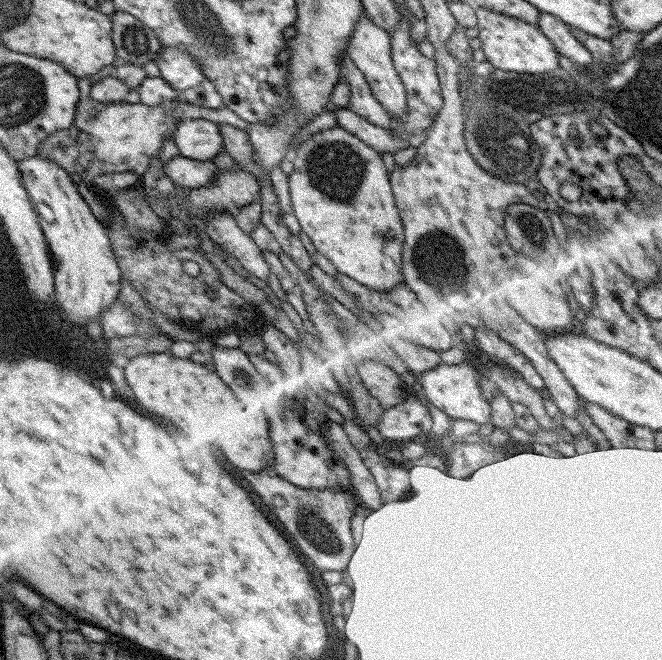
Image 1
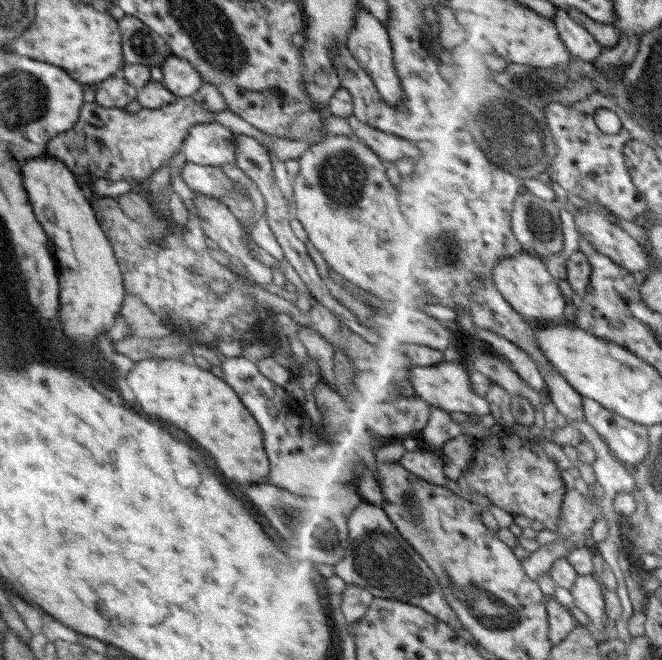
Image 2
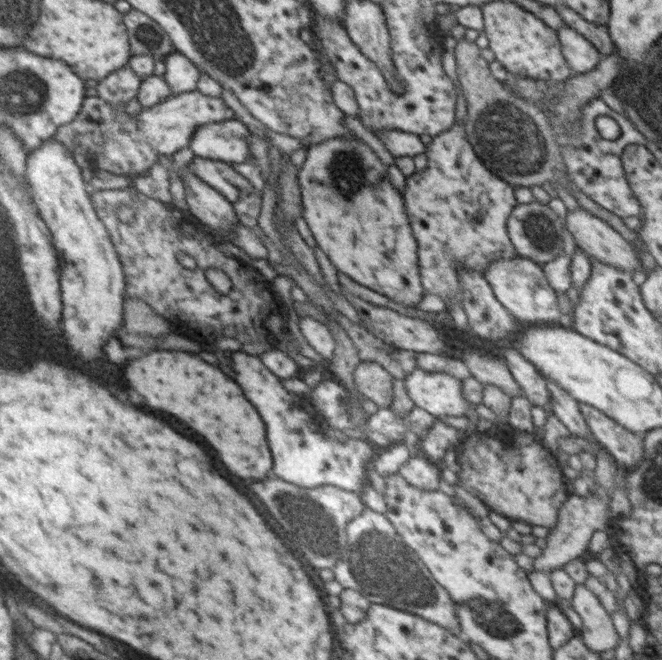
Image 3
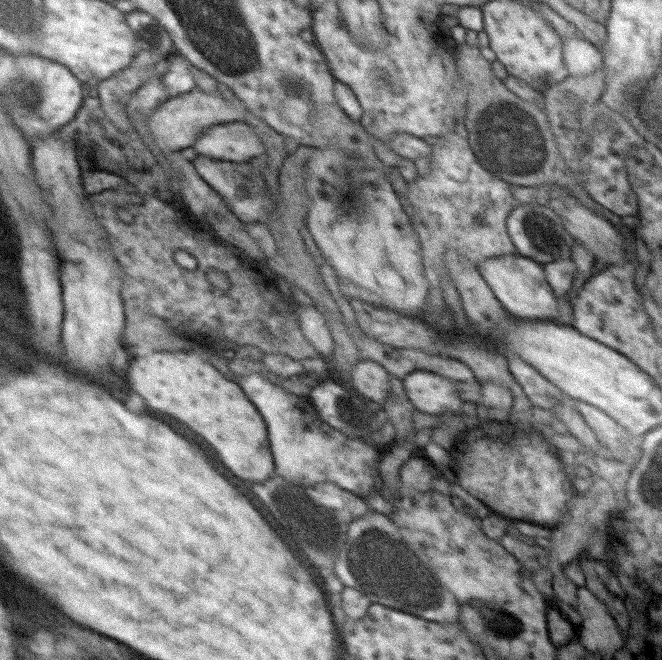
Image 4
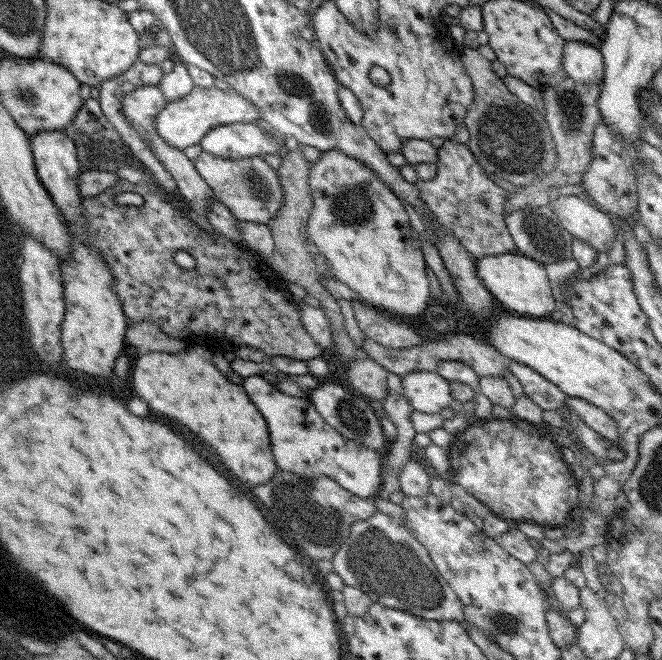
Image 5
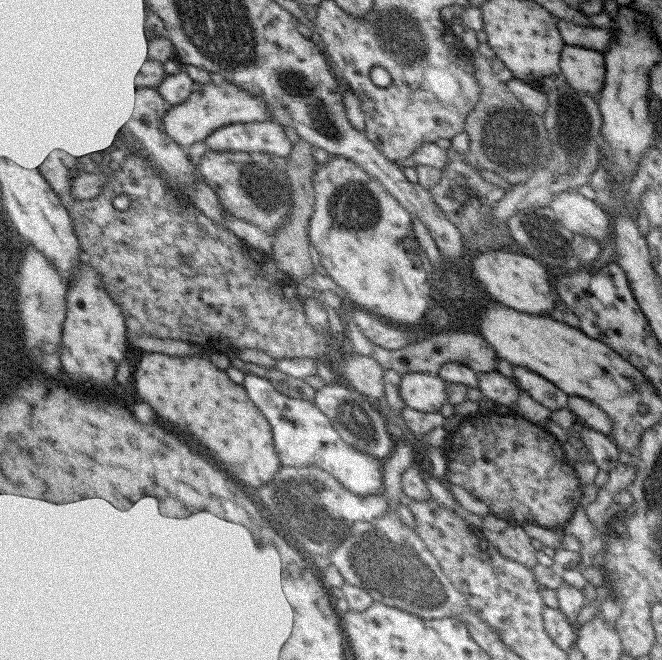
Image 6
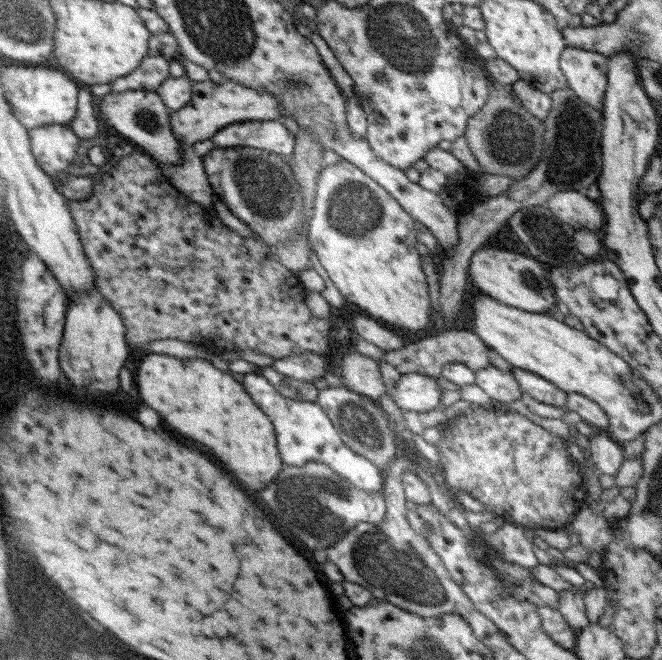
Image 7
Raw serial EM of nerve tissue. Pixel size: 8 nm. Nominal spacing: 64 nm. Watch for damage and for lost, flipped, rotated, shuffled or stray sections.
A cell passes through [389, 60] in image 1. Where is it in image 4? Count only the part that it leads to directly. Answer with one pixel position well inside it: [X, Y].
[360, 11]

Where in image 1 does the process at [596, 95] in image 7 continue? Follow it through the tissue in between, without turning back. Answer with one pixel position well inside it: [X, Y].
[558, 32]

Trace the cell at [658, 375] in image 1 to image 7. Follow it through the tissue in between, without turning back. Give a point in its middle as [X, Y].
[562, 355]

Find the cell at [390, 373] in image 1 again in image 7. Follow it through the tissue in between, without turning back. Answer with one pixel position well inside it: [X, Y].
[363, 375]

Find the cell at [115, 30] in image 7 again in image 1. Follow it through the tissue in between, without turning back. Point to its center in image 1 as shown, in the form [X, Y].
[61, 30]

